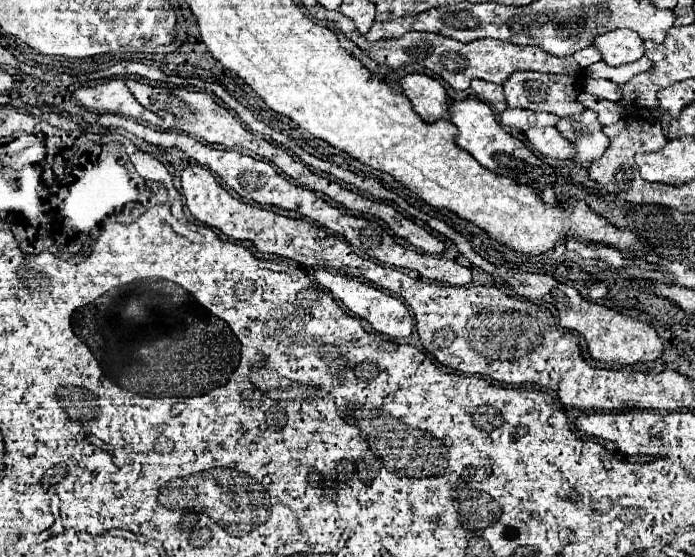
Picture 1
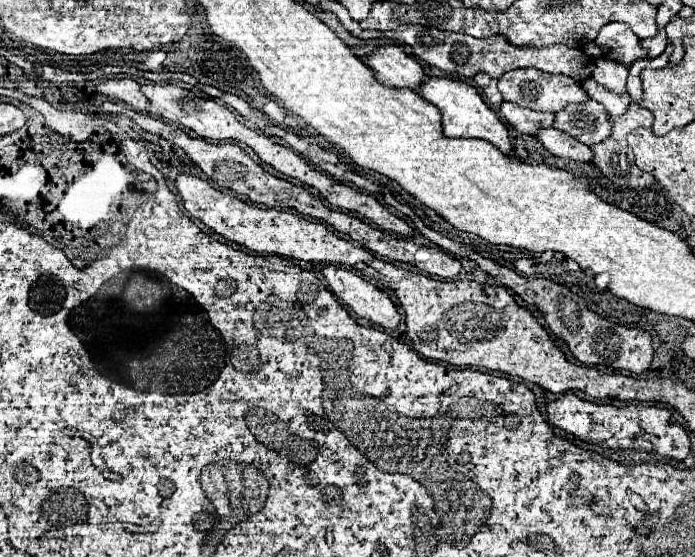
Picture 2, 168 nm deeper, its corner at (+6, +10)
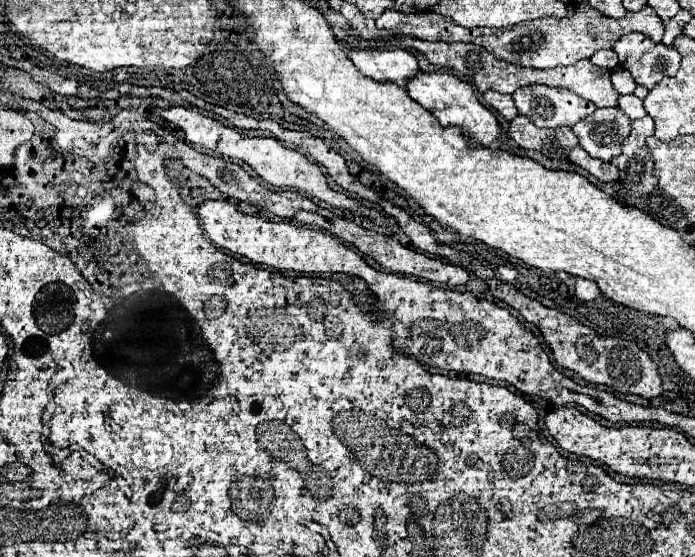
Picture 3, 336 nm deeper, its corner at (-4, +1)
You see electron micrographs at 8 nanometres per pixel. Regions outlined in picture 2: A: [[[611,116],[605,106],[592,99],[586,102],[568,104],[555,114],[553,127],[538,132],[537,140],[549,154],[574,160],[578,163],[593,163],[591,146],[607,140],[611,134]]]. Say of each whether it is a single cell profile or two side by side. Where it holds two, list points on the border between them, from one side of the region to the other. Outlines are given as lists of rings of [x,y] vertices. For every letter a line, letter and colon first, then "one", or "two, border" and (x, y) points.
A: two, border (552, 127), (565, 131), (590, 147)

